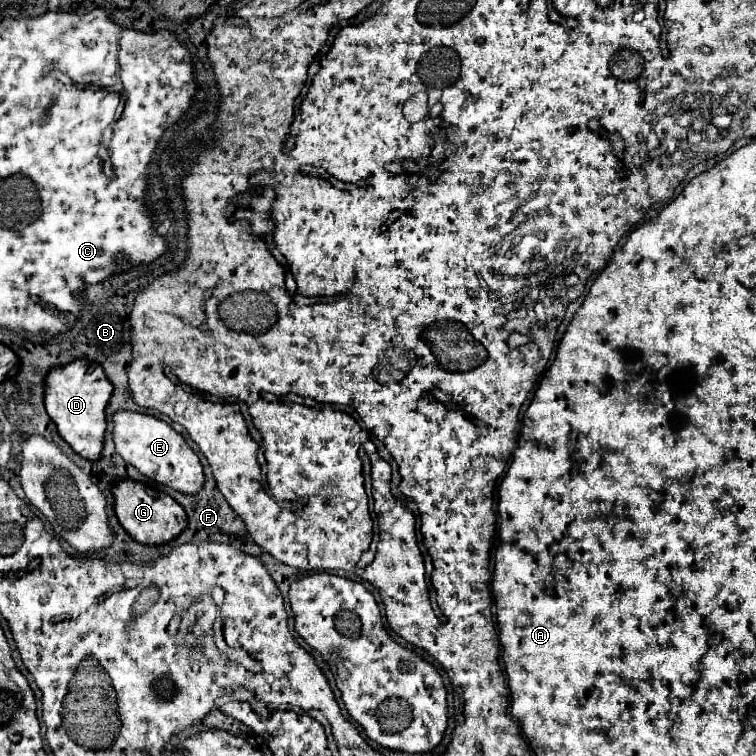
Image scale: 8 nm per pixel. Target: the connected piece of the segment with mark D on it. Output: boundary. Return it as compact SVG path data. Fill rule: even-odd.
M72 362L68 366L50 370L46 378L46 412L56 424L58 434L76 454L86 460L98 460L104 448L106 432L106 404L112 394L112 384L106 378L102 366L94 362Z

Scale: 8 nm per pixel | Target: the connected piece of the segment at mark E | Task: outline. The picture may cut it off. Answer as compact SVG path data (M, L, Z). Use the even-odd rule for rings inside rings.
M116 412L114 444L116 444L116 452L128 464L132 464L136 470L140 470L150 480L156 480L158 484L164 484L182 494L198 494L204 486L202 464L194 454L194 450L174 428L170 428L166 422L154 416L140 414L140 412Z

